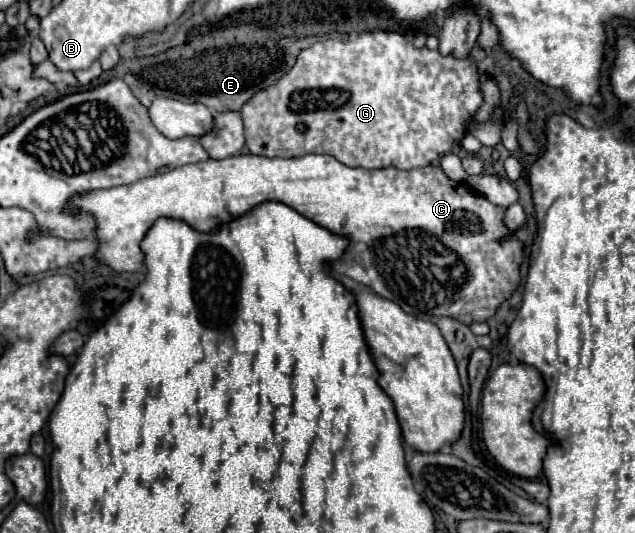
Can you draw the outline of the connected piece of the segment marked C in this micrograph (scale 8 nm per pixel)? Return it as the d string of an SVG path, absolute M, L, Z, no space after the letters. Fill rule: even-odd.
M239 154L233 158L225 158L225 160L207 160L207 162L197 162L197 164L187 164L187 166L179 166L173 170L167 170L165 174L155 174L149 178L143 178L135 184L129 186L117 186L117 188L107 188L107 190L93 190L87 194L77 194L71 198L71 208L79 208L83 212L91 212L97 218L97 240L99 240L99 250L95 254L97 260L109 264L113 270L117 272L135 272L139 268L143 268L143 258L145 254L141 252L141 240L145 238L147 230L155 224L157 218L179 218L183 222L187 222L187 226L191 226L193 230L199 232L215 232L219 230L219 226L233 222L235 218L247 214L247 210L253 210L255 206L259 206L259 202L283 202L287 206L291 206L295 212L299 212L301 216L313 220L315 224L327 228L329 232L343 236L349 240L349 246L343 254L341 260L331 262L329 268L335 274L347 276L367 288L371 288L373 292L377 292L379 296L399 304L407 314L419 316L427 314L427 316L451 316L461 320L463 324L471 324L471 322L485 322L487 318L491 318L497 310L497 306L507 300L513 290L519 284L519 266L523 260L523 244L517 240L515 234L511 234L505 224L503 224L503 208L491 204L487 198L483 198L483 194L475 192L471 186L467 186L465 182L453 182L451 178L447 178L447 174L441 170L441 166L437 164L429 164L425 168L415 168L415 170L397 170L397 168L383 168L383 170L365 170L365 168L347 168L345 164L337 162L333 156L321 156L321 154L307 154L303 158L263 158L263 156L253 156L253 154ZM403 230L419 230L415 234L399 234Z

